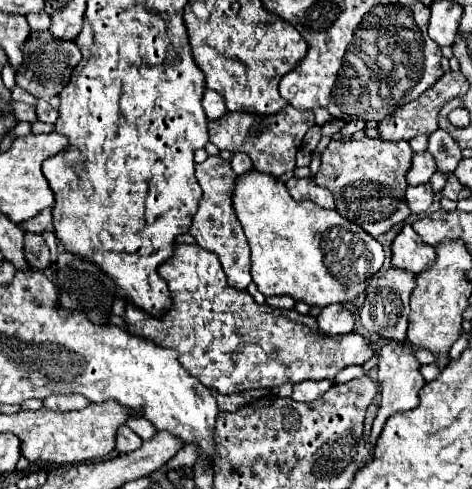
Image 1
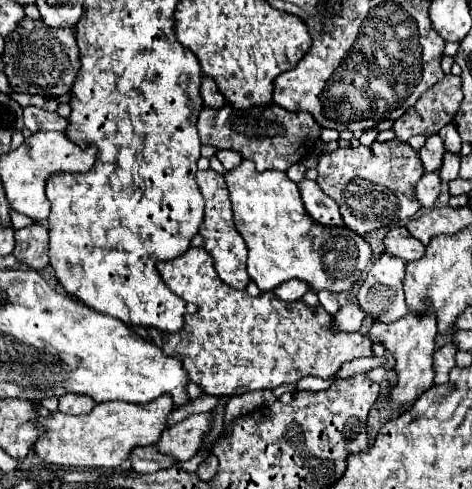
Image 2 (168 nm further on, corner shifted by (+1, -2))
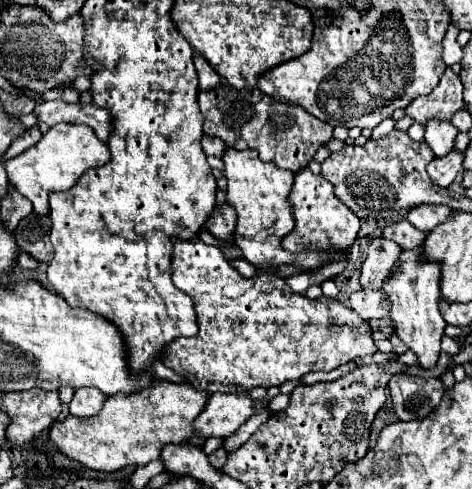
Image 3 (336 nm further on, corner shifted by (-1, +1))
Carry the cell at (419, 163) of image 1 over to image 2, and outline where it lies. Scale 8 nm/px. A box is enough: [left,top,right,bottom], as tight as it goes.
[419,135,445,171]

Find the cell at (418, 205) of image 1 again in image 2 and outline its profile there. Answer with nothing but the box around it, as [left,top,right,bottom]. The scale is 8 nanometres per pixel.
[415,171,441,207]

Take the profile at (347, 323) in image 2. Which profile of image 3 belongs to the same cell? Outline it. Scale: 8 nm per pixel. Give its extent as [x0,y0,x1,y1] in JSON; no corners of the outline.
[351,290,387,320]

